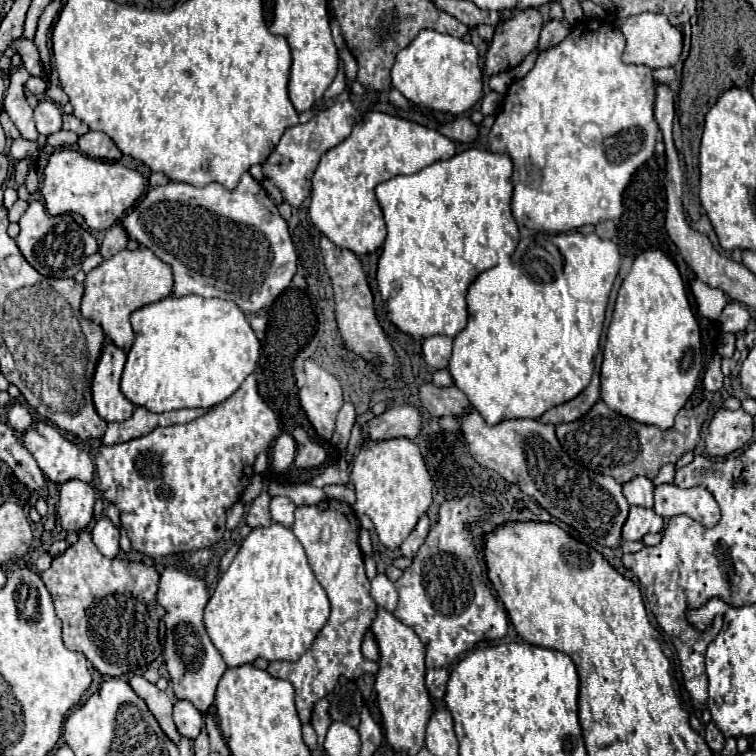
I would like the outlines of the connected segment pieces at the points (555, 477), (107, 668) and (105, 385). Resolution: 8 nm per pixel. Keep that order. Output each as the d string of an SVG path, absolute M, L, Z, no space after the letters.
M466 407L458 421L470 455L482 467L494 469L504 479L518 485L550 515L572 525L586 543L598 541L606 547L620 545L620 529L630 509L622 495L622 487L612 477L590 473L572 461L560 447L552 423L542 423L540 419L510 419L498 425L488 425L474 407Z
M88 531L80 533L78 543L70 545L62 555L54 557L52 567L40 573L46 589L52 595L56 615L62 619L62 637L64 645L72 651L84 653L86 659L98 669L102 675L120 677L126 673L144 671L156 657L162 655L164 647L164 609L156 603L158 591L158 571L154 567L146 567L136 561L122 559L106 559L92 543L92 535Z
M106 339L92 381L92 397L98 415L108 423L126 421L136 411L136 405L132 405L120 391L120 377L124 363L126 351Z

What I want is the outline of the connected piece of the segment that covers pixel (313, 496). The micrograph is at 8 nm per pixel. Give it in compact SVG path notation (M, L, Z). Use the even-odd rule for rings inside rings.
M270 483L270 489L268 493L272 497L276 495L286 495L290 497L296 505L316 505L320 503L322 499L326 499L324 491L318 489L318 487L312 487L312 485L282 485L282 483Z

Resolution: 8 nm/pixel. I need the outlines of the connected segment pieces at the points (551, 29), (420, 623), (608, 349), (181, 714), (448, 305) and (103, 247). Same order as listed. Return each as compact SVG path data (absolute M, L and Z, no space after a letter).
M552 19L552 21L548 21L542 27L542 33L540 33L540 41L538 41L540 51L548 49L548 45L560 43L566 37L566 33L570 33L570 23L566 19Z
M472 495L446 501L412 565L394 583L398 591L394 615L404 625L410 625L424 643L428 669L448 667L476 643L486 639L496 641L506 635L506 609L492 593L482 557L472 545L466 525L468 521L480 519L482 513L484 505Z
M646 249L634 259L630 273L624 277L618 289L612 321L606 331L604 357L600 369L602 401L612 411L624 417L630 417L644 425L654 425L658 429L670 429L674 425L676 413L684 407L684 403L692 395L702 369L704 361L702 361L700 327L690 309L680 271L660 249Z
M176 701L176 705L174 705L174 723L176 723L180 735L194 741L200 735L200 729L204 725L204 717L190 701Z
M470 147L470 149L462 151L462 153L456 153L450 159L436 161L436 163L420 169L418 173L412 173L412 175L396 175L396 177L392 177L392 179L376 185L376 199L378 199L380 207L382 207L384 221L386 221L386 227L388 227L388 237L384 241L382 255L380 255L380 261L378 261L376 281L378 281L378 291L380 291L382 299L386 301L390 321L400 331L404 331L404 333L408 333L412 337L422 337L422 339L424 337L430 337L430 335L448 335L448 337L454 337L456 333L460 333L460 329L464 329L466 319L468 319L466 301L464 301L464 295L466 295L468 285L482 271L498 265L504 259L511 259L520 240L518 225L516 225L516 221L512 217L512 211L510 211L510 199L512 199L512 159L508 155L500 155L500 153L492 153L492 151L486 151L486 149Z
M120 223L112 225L108 231L106 231L106 237L102 239L100 243L100 255L104 259L110 259L112 255L116 255L118 251L126 249L126 243L128 243L128 235L124 231L124 227Z

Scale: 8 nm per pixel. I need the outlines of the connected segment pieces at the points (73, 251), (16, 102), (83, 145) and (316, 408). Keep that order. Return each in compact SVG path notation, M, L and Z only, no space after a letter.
M32 201L26 209L26 213L20 217L20 233L16 237L18 249L26 257L26 261L44 277L74 277L80 269L86 257L94 255L98 251L96 239L82 229L68 213L62 215L50 215L40 201Z
M20 65L10 75L10 85L6 89L6 97L4 97L2 109L10 115L10 119L14 121L14 125L22 133L22 137L34 141L38 137L38 131L34 127L32 109L30 109L30 105L28 105L28 101L24 97L24 83L28 81L28 77L30 77L30 73L26 71L24 65Z
M88 131L78 137L78 147L82 153L86 153L92 159L108 159L108 161L118 161L122 157L120 149L112 143L110 137L106 137L100 131Z
M314 361L304 363L306 383L300 389L300 405L308 415L308 421L316 433L324 439L330 439L334 433L334 421L342 407L342 389L336 377L324 371Z

